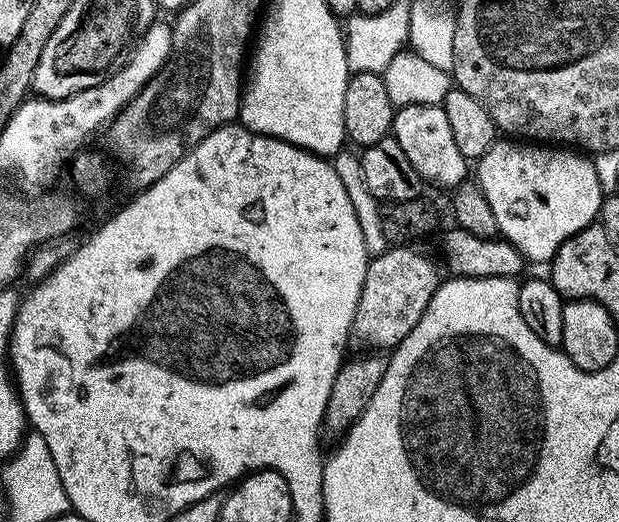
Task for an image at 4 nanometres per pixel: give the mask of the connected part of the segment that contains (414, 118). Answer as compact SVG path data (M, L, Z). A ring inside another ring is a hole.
M411 104L398 108L391 130L397 145L401 145L405 157L409 157L424 184L454 189L468 178L469 160L461 153L461 149L457 149L449 117L445 117L445 109L440 104Z

